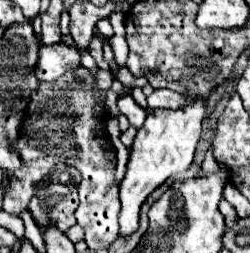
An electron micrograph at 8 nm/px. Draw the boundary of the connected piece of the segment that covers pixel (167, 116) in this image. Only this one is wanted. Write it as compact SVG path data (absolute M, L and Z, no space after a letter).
M187 99L187 105L177 111L155 109L147 115L145 125L137 131L129 151L129 163L123 181L119 183L119 237L129 237L139 229L139 211L145 199L161 187L171 175L183 173L193 163L195 147L201 137L201 119L205 115L203 99Z

